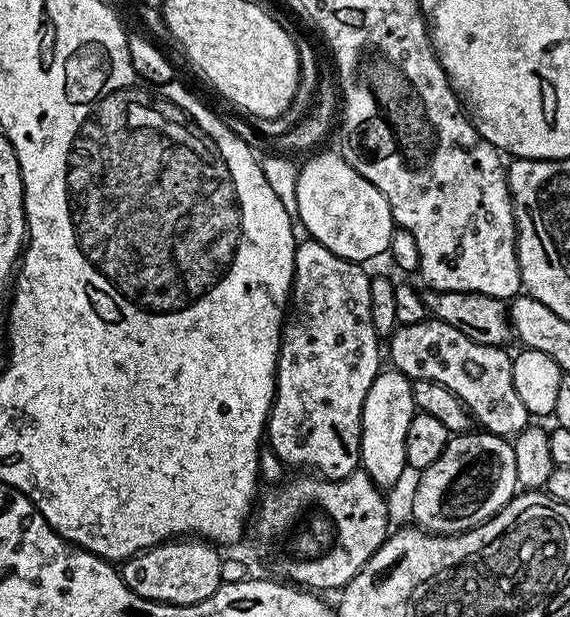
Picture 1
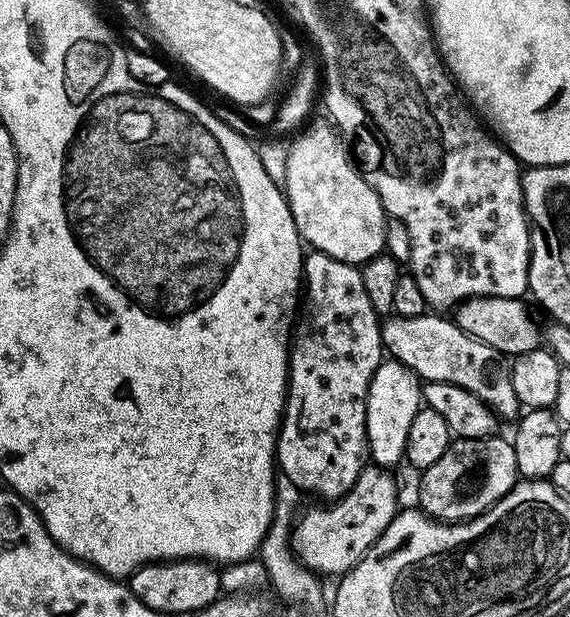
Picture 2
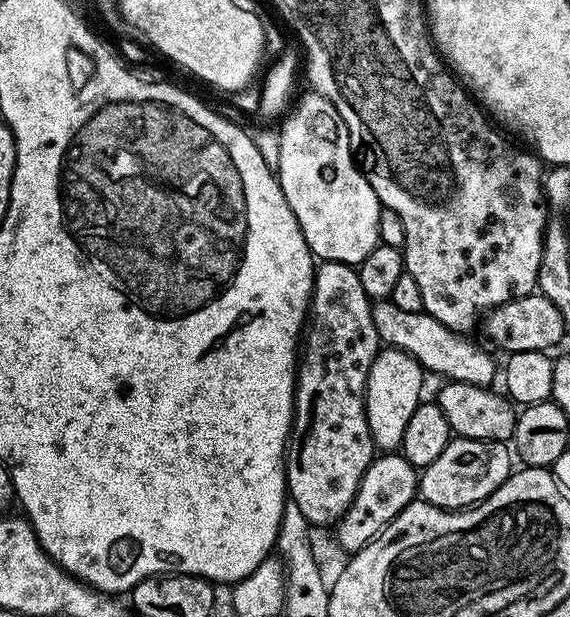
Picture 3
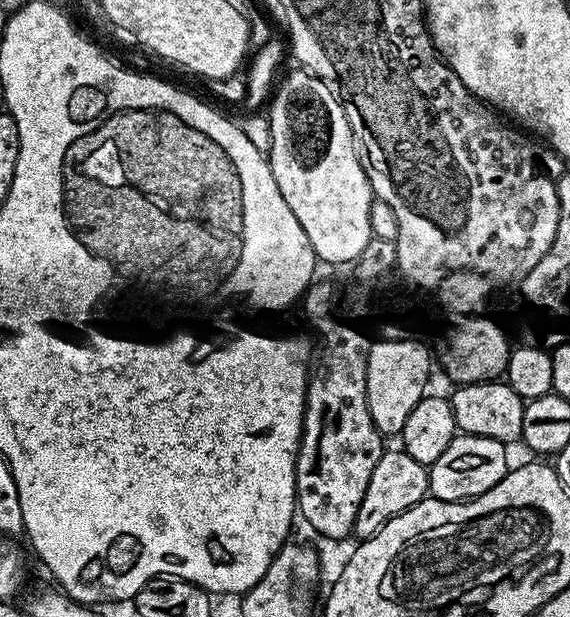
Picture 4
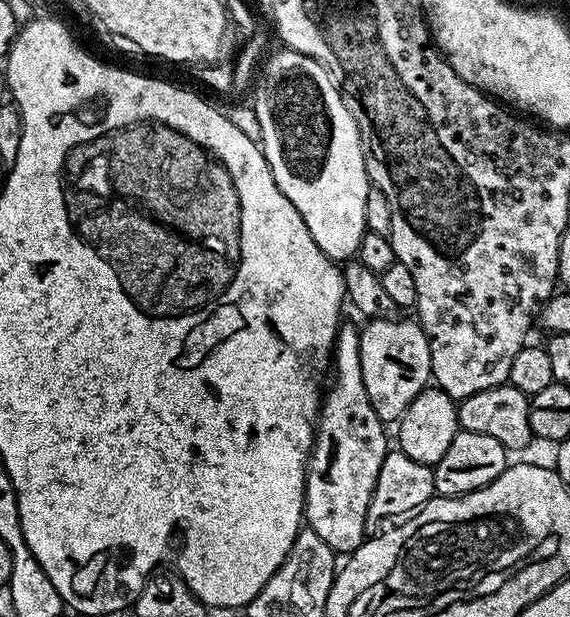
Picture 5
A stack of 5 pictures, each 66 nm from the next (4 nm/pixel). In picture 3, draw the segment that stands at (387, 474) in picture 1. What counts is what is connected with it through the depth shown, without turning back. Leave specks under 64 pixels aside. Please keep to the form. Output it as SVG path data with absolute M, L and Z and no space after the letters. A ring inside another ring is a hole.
M385 347L374 358L368 371L368 388L364 391L364 409L370 426L372 442L377 449L396 450L403 445L406 425L410 422L410 414L414 414L414 410L422 402L420 391L424 388L424 376L426 377L425 369L421 368L419 362L410 354L397 348Z

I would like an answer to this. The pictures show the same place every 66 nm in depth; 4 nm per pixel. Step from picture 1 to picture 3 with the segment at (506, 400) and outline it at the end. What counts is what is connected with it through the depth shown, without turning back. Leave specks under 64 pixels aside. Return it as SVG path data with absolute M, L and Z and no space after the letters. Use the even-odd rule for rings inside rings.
M376 302L372 305L374 330L378 330L381 345L397 348L416 359L421 368L429 373L437 372L445 381L457 380L463 384L491 385L492 379L498 376L498 360L484 348L479 348L467 335L453 332L442 326L428 312L410 313L391 302Z

